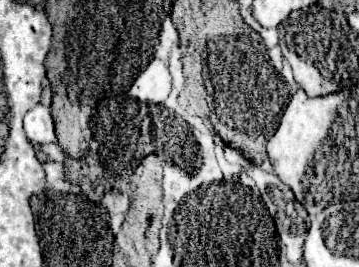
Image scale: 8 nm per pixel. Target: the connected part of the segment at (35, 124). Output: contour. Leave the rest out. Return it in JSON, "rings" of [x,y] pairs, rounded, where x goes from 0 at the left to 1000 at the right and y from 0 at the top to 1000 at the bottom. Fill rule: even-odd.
{"rings":[[[95,397],[72,434],[67,434],[67,494],[84,517],[89,539],[134,539],[156,532],[150,502],[150,457],[139,434],[134,397]]]}

